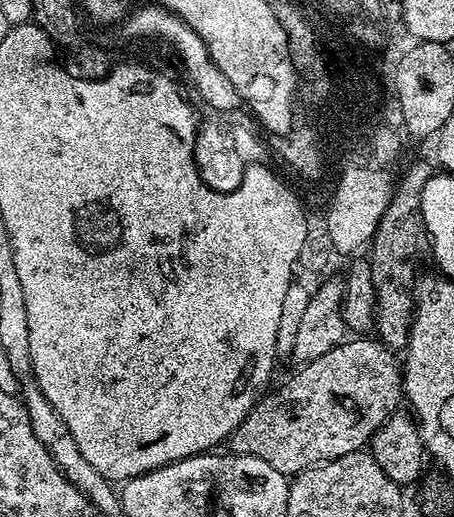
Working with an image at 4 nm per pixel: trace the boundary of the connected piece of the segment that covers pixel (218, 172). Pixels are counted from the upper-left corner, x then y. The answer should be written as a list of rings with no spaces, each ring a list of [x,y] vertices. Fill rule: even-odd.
[[[206,108],[198,120],[196,143],[193,145],[193,161],[201,182],[206,189],[216,193],[230,193],[233,185],[240,187],[245,169],[258,164],[266,157],[267,145],[261,141],[261,131],[256,120],[242,108],[215,110]]]

